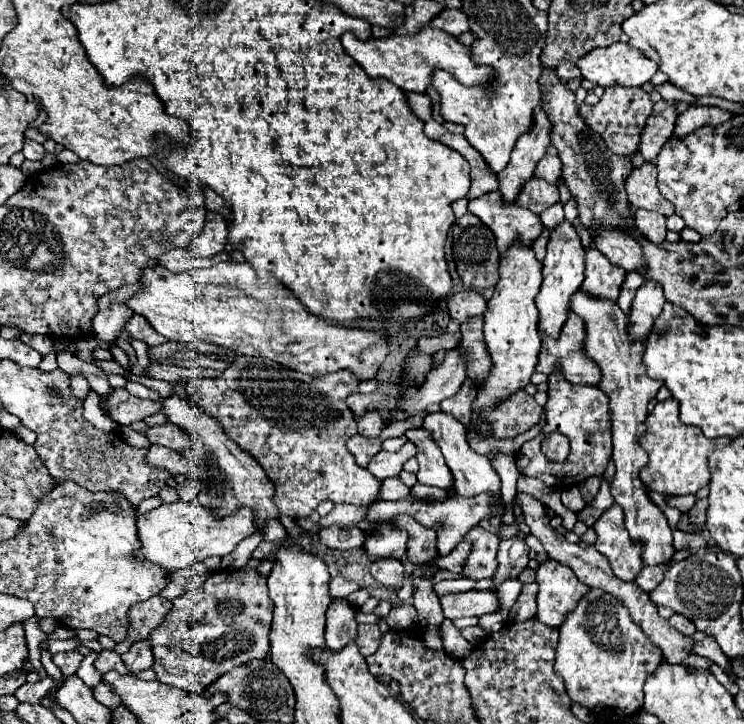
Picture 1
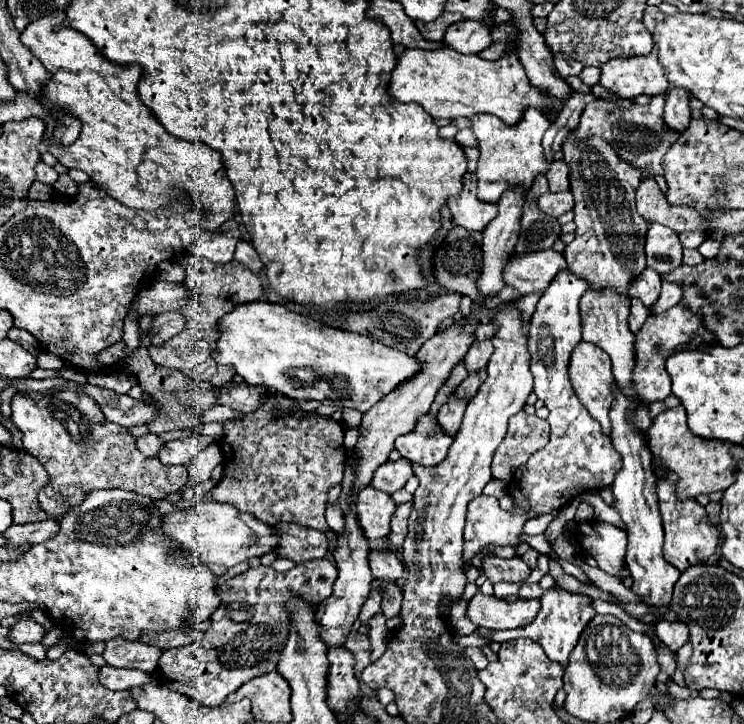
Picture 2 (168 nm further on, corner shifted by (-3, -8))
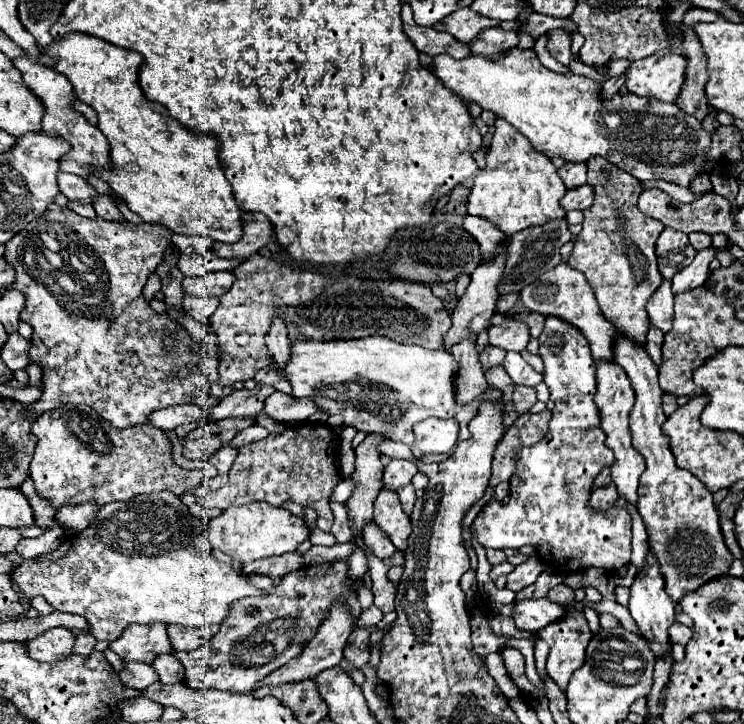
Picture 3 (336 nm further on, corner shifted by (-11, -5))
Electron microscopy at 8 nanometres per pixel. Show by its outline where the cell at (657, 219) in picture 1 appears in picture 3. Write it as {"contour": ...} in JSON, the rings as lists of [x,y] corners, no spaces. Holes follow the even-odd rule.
{"contour":[[[664,228],[656,242],[656,256],[658,256],[658,270],[660,274],[670,280],[676,272],[692,262],[696,250],[690,246],[688,236],[684,232]]]}

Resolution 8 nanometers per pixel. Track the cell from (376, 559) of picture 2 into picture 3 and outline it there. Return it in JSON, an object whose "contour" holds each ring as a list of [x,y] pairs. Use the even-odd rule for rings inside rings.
{"contour":[[[372,522],[372,526],[368,526],[368,530],[364,530],[364,544],[368,546],[370,554],[374,554],[376,558],[380,558],[382,562],[390,560],[398,550],[396,546],[392,546],[390,538],[382,534],[382,530]]]}

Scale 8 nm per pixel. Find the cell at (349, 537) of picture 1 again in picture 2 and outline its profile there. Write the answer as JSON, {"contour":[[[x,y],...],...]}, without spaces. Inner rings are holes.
{"contour":[[[338,501],[326,505],[326,523],[336,535],[342,533],[342,509],[340,509]]]}

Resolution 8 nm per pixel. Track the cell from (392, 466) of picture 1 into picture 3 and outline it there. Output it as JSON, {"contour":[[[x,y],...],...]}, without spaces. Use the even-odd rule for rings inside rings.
{"contour":[[[392,460],[384,470],[384,486],[388,490],[400,490],[410,484],[410,480],[416,472],[418,470],[416,470],[416,466],[412,466],[412,462]]]}

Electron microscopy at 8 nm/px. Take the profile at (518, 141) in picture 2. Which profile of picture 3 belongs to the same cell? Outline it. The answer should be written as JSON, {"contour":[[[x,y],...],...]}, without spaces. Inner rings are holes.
{"contour":[[[496,118],[494,126],[496,132],[486,156],[486,168],[478,170],[474,176],[474,188],[466,204],[468,212],[488,218],[508,236],[524,230],[526,226],[566,216],[560,208],[560,198],[566,194],[566,186],[558,178],[552,158],[538,152],[528,138],[524,138],[506,120]]]}

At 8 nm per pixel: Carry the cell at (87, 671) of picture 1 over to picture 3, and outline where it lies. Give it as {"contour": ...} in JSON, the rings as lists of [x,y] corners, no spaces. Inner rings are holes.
{"contour":[[[132,624],[120,634],[120,638],[110,642],[110,648],[124,662],[134,660],[144,664],[152,664],[158,654],[172,652],[164,624],[150,624],[150,626]]]}

